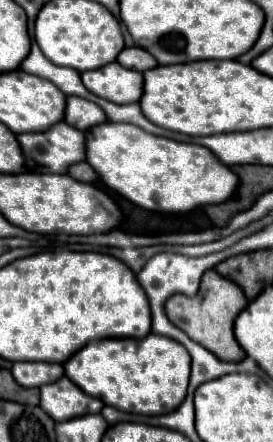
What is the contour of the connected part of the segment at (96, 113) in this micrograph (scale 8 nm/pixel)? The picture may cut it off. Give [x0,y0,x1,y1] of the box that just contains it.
[64,96,106,130]

